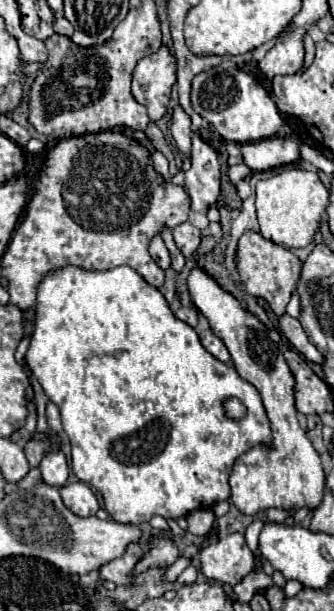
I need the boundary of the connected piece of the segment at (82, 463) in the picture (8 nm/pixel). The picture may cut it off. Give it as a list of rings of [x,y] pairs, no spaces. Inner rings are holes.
[[[62,266],[56,270],[50,270],[44,274],[36,288],[36,318],[34,318],[34,332],[26,350],[26,364],[38,378],[40,386],[44,388],[46,396],[60,408],[62,414],[62,426],[72,446],[72,470],[74,474],[90,484],[94,490],[102,494],[104,506],[112,520],[124,522],[124,524],[140,524],[148,522],[152,516],[160,514],[164,518],[180,518],[186,516],[192,510],[200,508],[212,508],[220,500],[228,500],[230,486],[228,486],[228,474],[234,464],[234,460],[250,450],[256,444],[268,444],[270,442],[270,422],[266,418],[266,410],[262,406],[262,398],[258,390],[242,380],[238,372],[216,360],[210,352],[204,350],[200,344],[200,338],[194,328],[190,328],[186,322],[178,320],[172,310],[168,308],[166,298],[160,294],[158,288],[150,286],[134,268],[130,266],[118,266],[112,270],[86,270],[82,266]],[[228,398],[238,398],[246,406],[246,416],[240,420],[228,418],[224,410],[224,402]]]

